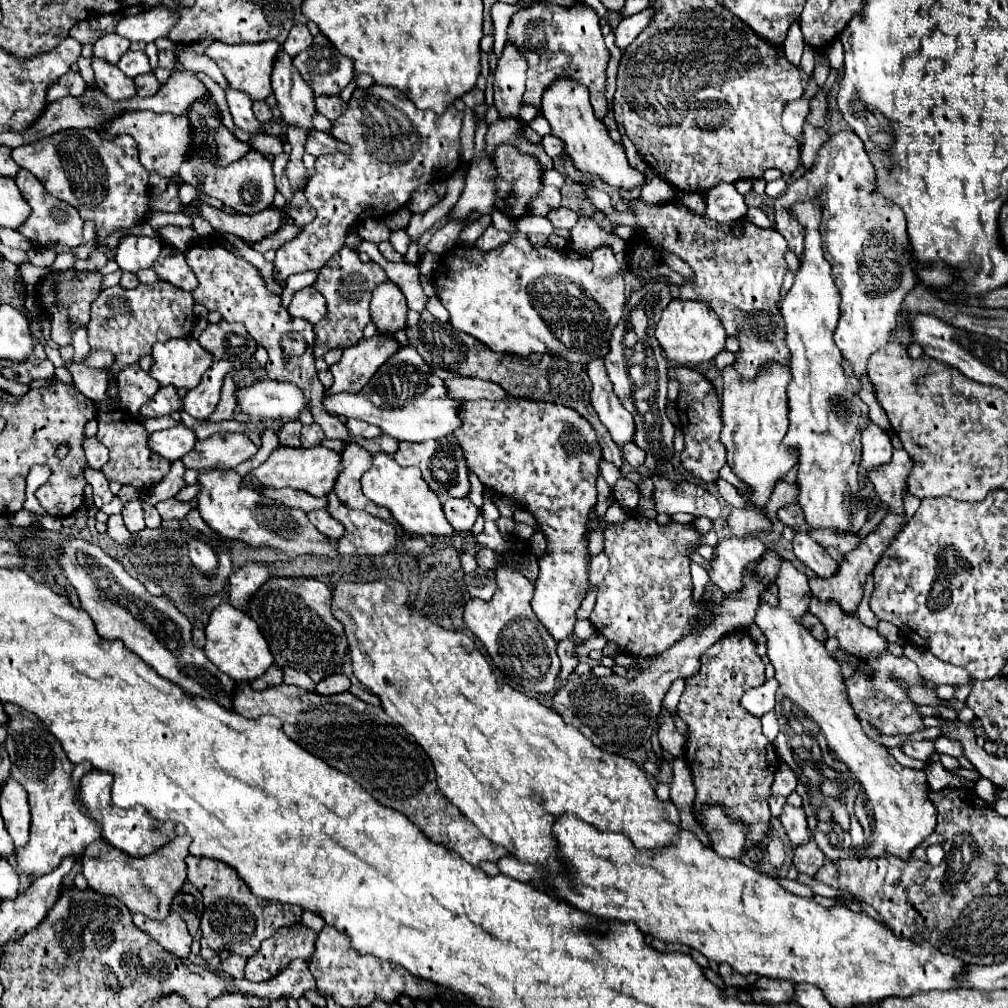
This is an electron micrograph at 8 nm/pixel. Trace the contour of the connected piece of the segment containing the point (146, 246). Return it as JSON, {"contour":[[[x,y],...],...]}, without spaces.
{"contour":[[[128,235],[120,241],[116,249],[116,263],[122,271],[138,273],[142,269],[150,269],[154,261],[158,259],[158,253],[162,251],[160,241],[150,237],[136,237]]]}

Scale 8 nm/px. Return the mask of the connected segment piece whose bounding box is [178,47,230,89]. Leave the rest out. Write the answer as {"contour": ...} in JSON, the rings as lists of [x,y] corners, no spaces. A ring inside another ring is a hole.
{"contour":[[[186,47],[182,53],[178,53],[178,61],[188,69],[188,71],[202,71],[202,73],[206,73],[210,79],[214,79],[222,89],[228,89],[230,85],[228,85],[228,81],[226,81],[226,77],[222,75],[222,71],[216,67],[216,63],[210,59],[210,57],[206,57],[206,55],[198,55],[198,53],[194,53],[190,47]]]}

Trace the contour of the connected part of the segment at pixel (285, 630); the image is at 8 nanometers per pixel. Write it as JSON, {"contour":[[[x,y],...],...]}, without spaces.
{"contour":[[[270,579],[252,597],[248,615],[258,623],[270,645],[270,653],[278,665],[304,671],[314,683],[342,673],[342,665],[350,661],[346,649],[346,633],[340,621],[332,617],[332,589],[314,579]]]}

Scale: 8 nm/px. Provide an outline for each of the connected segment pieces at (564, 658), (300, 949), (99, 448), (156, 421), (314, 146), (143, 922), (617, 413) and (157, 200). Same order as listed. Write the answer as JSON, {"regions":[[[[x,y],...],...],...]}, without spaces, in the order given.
{"regions":[[[[564,639],[564,641],[558,643],[558,657],[560,657],[560,661],[562,661],[560,677],[566,679],[566,677],[572,673],[572,669],[578,665],[578,657],[576,657],[576,653],[574,653],[574,643],[572,643],[572,639]]],[[[302,923],[282,927],[274,937],[262,941],[260,951],[246,963],[246,979],[258,983],[278,975],[294,959],[310,959],[314,953],[316,931]]],[[[96,437],[84,439],[84,451],[86,451],[86,461],[88,461],[90,467],[102,469],[102,465],[106,465],[108,449]]],[[[162,416],[157,418],[141,417],[143,418],[143,426],[149,434],[180,424],[179,421],[176,421],[171,416]]],[[[314,131],[306,135],[306,153],[310,155],[326,155],[326,153],[350,153],[350,145],[336,141],[332,135],[324,131]]],[[[134,913],[134,925],[144,933],[148,933],[154,941],[158,941],[168,953],[176,957],[188,957],[192,935],[188,933],[188,927],[178,913],[170,913],[162,921],[154,921],[148,919],[146,915]]],[[[602,359],[590,361],[586,365],[586,369],[588,369],[588,375],[592,379],[590,401],[600,417],[600,421],[606,425],[606,429],[610,431],[616,445],[630,443],[634,439],[634,433],[636,433],[634,417],[622,405],[622,401],[618,401],[618,397],[614,397],[610,379],[608,379],[606,369],[604,369],[604,361]]],[[[170,181],[168,183],[168,189],[156,197],[152,197],[150,201],[150,209],[156,209],[156,211],[172,211],[172,213],[184,213],[186,211],[186,205],[180,201],[178,197],[178,187],[180,183],[178,181]]]]}

